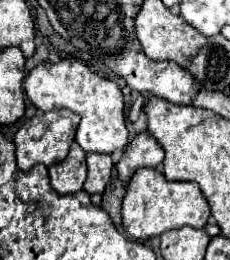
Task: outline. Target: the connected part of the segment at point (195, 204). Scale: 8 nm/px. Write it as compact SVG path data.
M139 168L133 174L123 198L123 228L135 240L161 236L167 230L177 230L183 226L205 228L209 216L209 204L195 182L169 182L155 168Z

